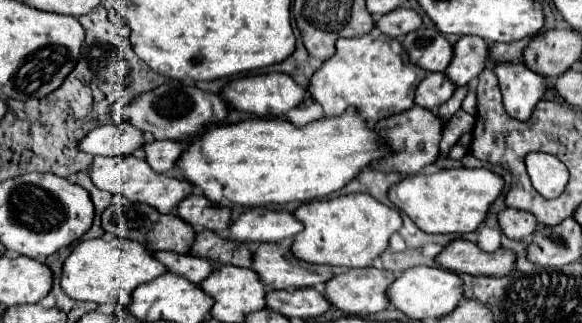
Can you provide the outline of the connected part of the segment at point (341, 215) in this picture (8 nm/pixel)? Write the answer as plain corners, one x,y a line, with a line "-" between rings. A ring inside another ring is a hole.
347,194
347,196
333,198
333,200
307,202
307,204
301,204
293,212
293,216
303,224
303,230
295,236
295,240
291,244
293,256
303,262
309,262
309,264
329,264
329,266
337,266
337,268
367,268
367,266
371,266
373,260
377,256
381,256
381,252
387,248
391,234
401,228
399,212
395,208
389,208
389,206
377,202
369,194

